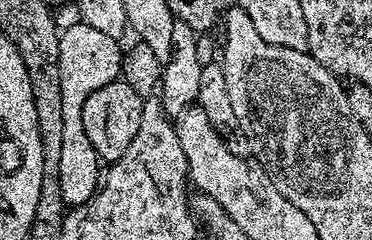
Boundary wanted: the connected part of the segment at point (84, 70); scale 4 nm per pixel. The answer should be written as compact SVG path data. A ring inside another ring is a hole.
M74 22L59 34L59 65L61 66L61 194L68 206L83 206L95 195L101 184L101 161L97 150L93 150L93 142L85 134L85 122L83 121L83 107L85 98L93 94L93 90L99 90L109 82L120 79L123 71L124 49L119 49L119 40L110 36L107 32L93 30L93 26L82 22Z

